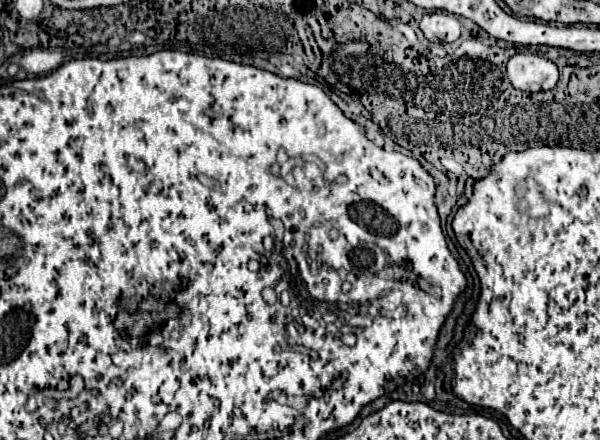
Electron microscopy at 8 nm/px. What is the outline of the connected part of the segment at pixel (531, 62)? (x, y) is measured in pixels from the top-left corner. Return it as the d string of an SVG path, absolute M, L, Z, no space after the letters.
M517 53L507 63L507 75L515 89L547 91L557 85L559 71L555 63L535 53Z

